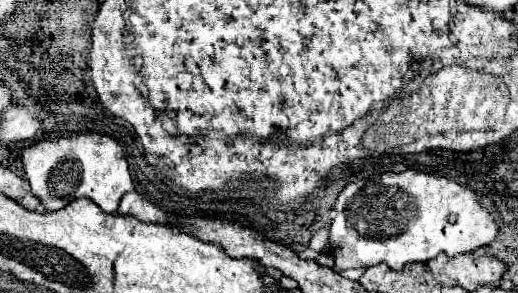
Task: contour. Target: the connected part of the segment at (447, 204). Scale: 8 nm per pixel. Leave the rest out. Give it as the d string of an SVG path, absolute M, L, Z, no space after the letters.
M408 169L404 173L382 173L346 185L334 203L330 251L336 273L378 263L386 263L398 271L406 263L434 259L440 251L456 257L486 247L494 241L496 233L496 221L480 207L474 191L450 179Z

